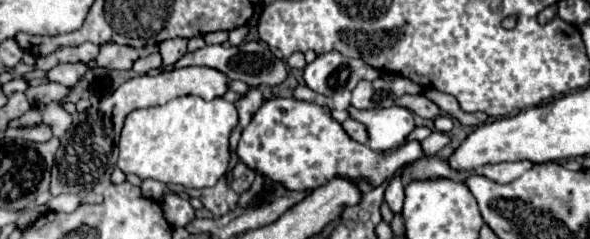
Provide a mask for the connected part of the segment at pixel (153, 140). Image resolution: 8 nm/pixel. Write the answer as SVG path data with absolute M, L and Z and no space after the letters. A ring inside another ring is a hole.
M181 96L163 106L133 110L121 132L117 166L125 174L137 174L143 180L153 178L187 188L215 186L229 168L229 136L237 124L235 104L223 98L207 102L199 96Z

